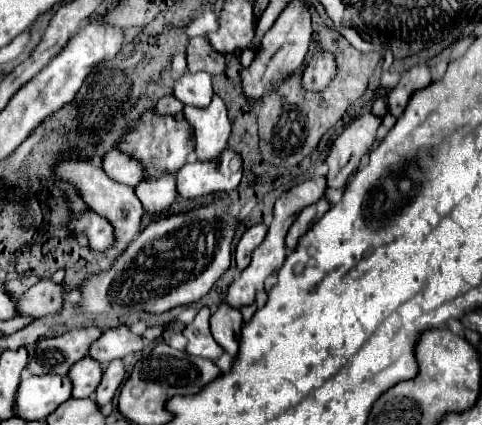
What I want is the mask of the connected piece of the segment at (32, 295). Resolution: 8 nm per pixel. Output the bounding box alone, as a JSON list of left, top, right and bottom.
[17,280,63,318]

